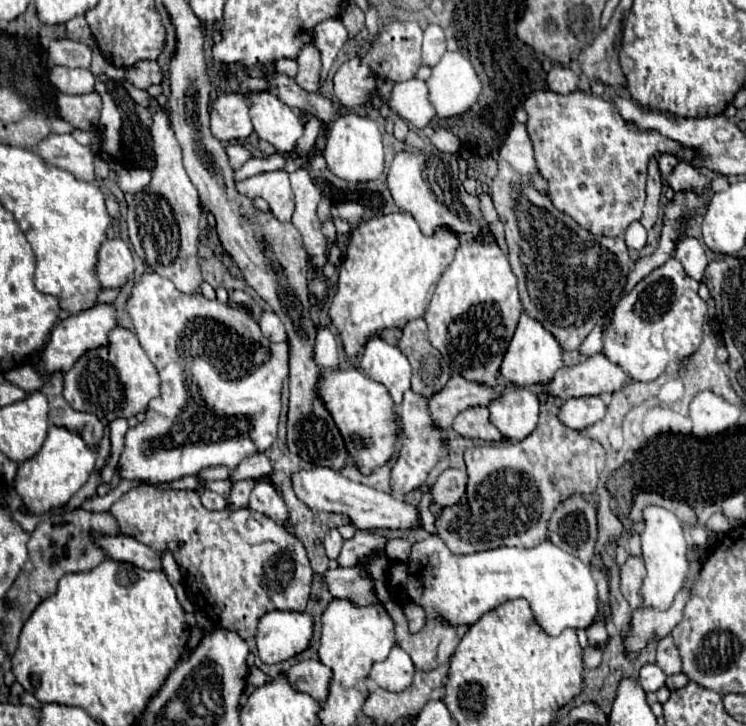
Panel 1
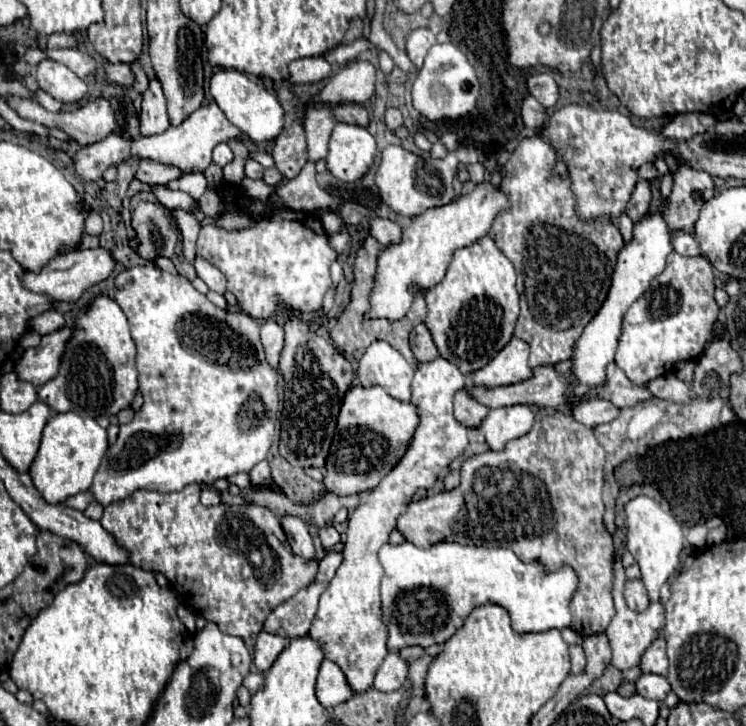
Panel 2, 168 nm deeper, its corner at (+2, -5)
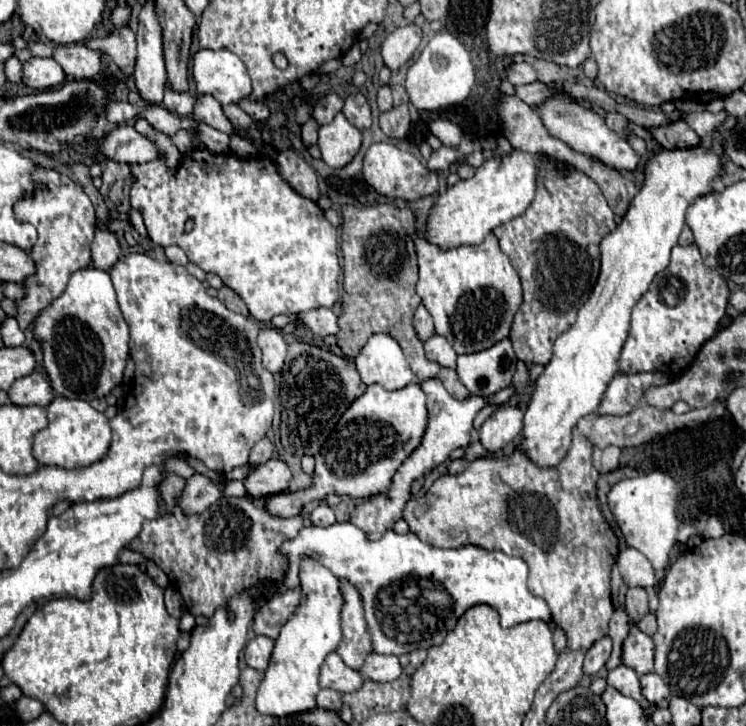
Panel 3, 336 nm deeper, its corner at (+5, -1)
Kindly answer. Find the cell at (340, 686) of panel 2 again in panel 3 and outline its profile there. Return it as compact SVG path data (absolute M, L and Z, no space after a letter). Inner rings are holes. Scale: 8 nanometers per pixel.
M329 653L321 665L319 685L321 685L321 689L335 689L339 693L353 693L355 689L361 689L363 677L359 671L353 671L351 667L347 667L337 653Z

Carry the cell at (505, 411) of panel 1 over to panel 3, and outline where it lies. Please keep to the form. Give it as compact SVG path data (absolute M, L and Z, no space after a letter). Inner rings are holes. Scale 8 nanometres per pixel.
M503 405L495 409L479 429L481 443L489 453L507 449L523 429L523 411L517 405Z

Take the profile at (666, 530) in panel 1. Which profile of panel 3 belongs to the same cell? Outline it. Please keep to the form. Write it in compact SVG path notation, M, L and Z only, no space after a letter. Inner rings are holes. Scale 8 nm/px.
M661 471L639 473L635 479L625 479L609 491L609 507L627 545L641 551L653 565L657 575L663 575L669 565L669 553L677 543L677 515L675 515L675 481Z

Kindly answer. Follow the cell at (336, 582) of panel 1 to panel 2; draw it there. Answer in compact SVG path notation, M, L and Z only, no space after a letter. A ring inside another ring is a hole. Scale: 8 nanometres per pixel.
M190 483L180 493L156 493L156 491L138 491L130 497L104 507L100 519L102 527L128 551L128 561L146 571L164 573L172 589L180 591L180 601L188 603L192 609L196 605L198 615L206 621L218 623L224 633L248 639L262 631L270 609L288 601L298 593L298 589L310 585L318 573L316 561L302 561L290 549L286 533L280 525L280 519L266 507L248 503L248 505L216 505L204 507L200 503L200 485Z

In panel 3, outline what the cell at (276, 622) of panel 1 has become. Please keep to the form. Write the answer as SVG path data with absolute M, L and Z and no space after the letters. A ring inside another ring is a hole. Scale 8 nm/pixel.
M253 637L245 647L245 663L253 669L265 671L269 665L269 657L275 641L269 637Z

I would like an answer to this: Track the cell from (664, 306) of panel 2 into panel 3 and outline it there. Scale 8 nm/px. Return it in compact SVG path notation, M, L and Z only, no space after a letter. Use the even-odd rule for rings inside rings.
M675 245L667 269L655 275L647 293L635 303L631 315L629 337L621 349L619 369L631 373L683 373L695 359L701 345L717 333L717 325L725 315L729 289L725 279L703 263L697 245Z

